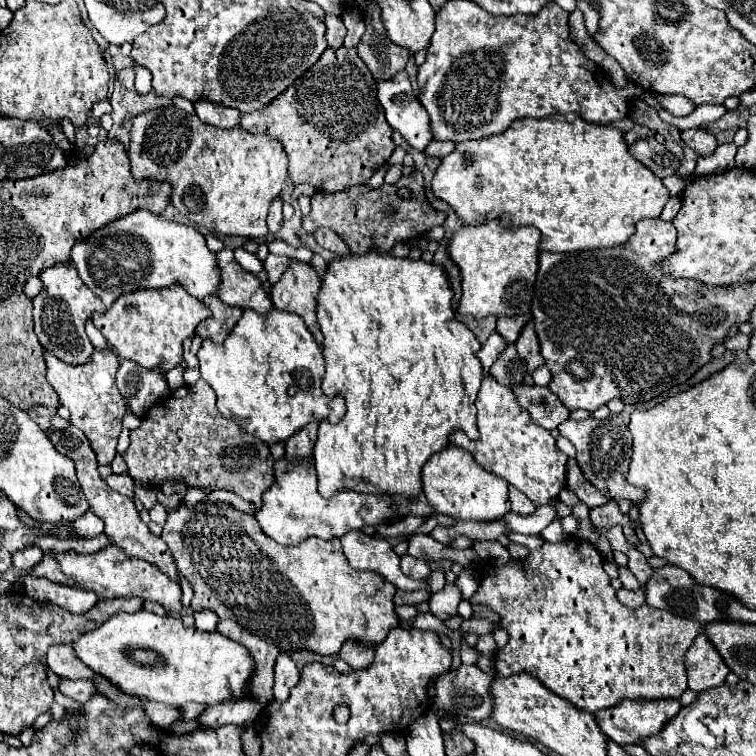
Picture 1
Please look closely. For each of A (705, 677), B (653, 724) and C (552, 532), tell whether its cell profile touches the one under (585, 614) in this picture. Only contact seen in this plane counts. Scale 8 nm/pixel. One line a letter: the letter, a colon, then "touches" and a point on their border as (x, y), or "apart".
A: touches (685, 655)
B: touches (637, 701)
C: touches (557, 541)

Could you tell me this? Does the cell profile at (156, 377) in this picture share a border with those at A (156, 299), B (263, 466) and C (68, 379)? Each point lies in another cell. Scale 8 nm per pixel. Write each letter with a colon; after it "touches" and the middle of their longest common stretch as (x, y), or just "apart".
A: touches (142, 366)
B: touches (155, 403)
C: touches (117, 387)

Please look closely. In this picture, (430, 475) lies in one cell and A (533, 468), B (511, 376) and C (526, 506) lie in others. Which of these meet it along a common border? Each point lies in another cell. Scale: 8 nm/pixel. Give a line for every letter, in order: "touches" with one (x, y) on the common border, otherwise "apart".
A: touches (479, 464)
B: apart
C: touches (509, 498)

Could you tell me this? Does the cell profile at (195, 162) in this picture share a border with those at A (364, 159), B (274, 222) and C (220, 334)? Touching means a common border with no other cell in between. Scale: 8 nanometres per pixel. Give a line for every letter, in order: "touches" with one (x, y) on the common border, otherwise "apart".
A: touches (271, 138)
B: touches (267, 215)
C: apart

